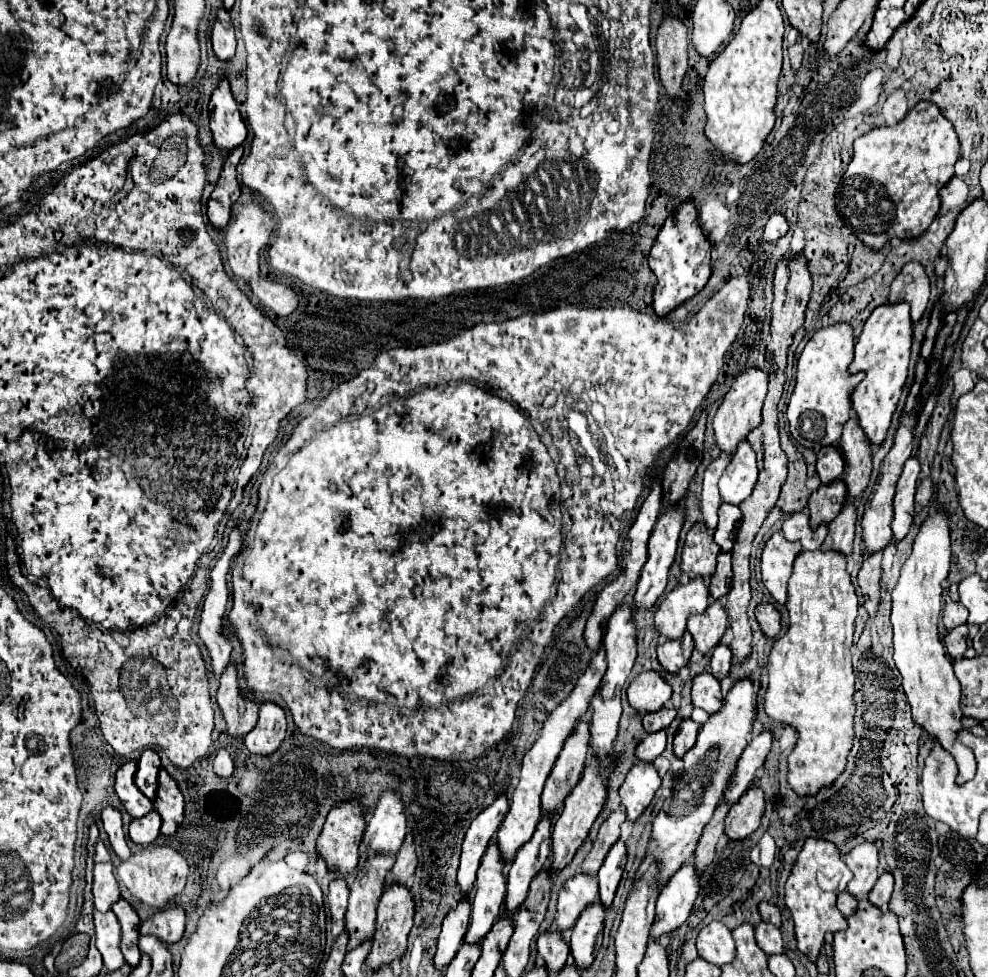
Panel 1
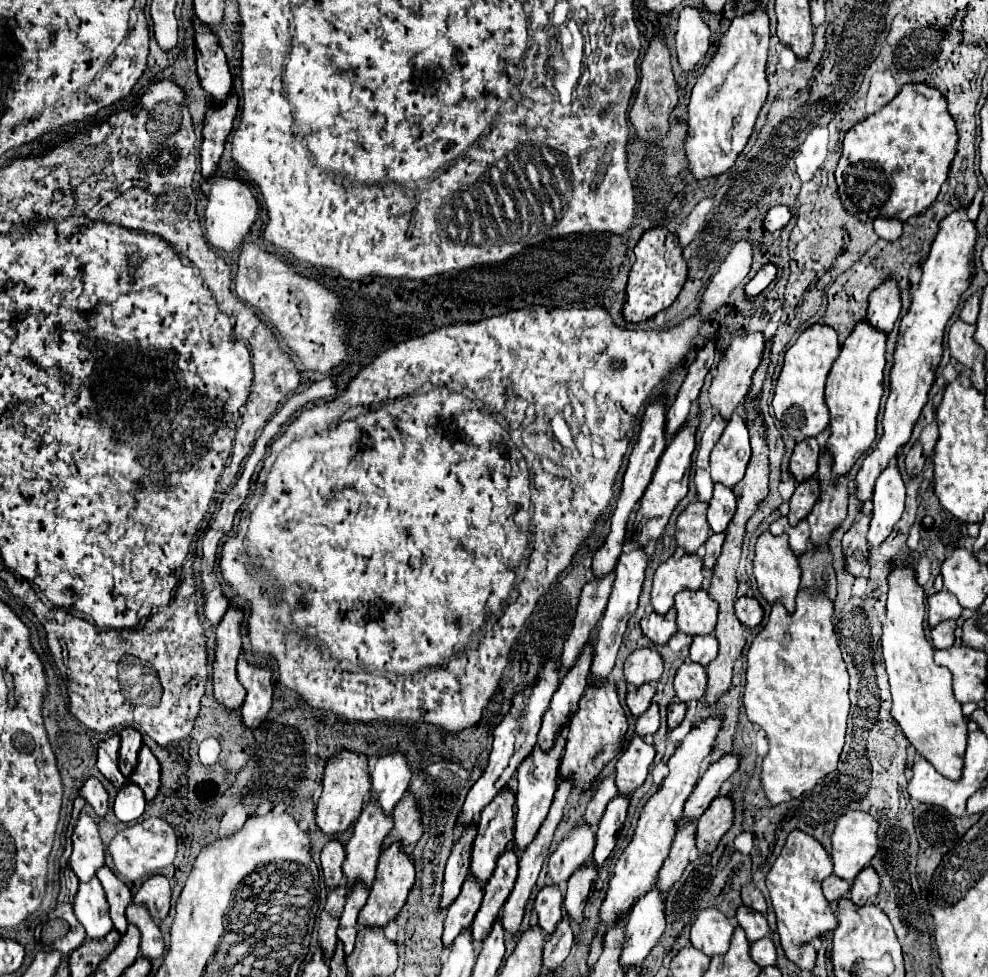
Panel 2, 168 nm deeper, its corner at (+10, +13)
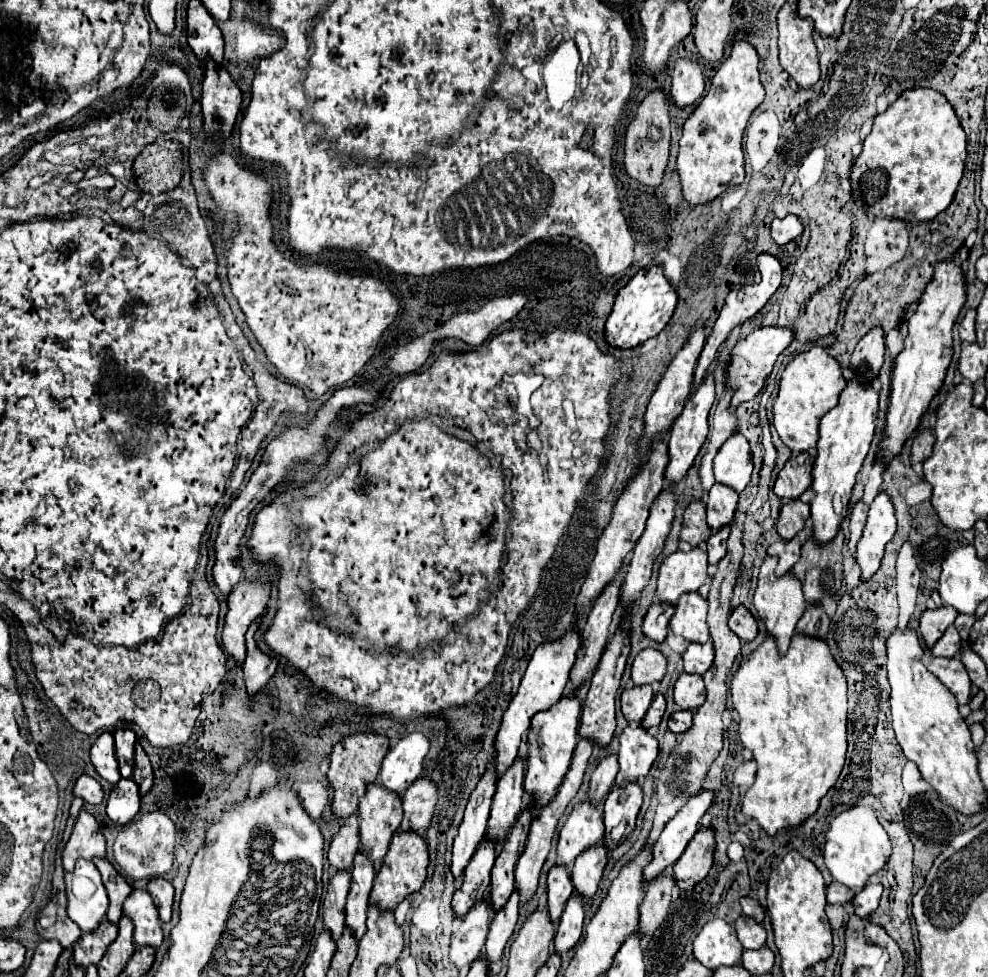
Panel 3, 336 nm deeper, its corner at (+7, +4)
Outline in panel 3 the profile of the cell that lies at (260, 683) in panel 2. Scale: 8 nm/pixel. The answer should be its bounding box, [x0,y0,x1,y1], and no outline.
[242,619,278,695]

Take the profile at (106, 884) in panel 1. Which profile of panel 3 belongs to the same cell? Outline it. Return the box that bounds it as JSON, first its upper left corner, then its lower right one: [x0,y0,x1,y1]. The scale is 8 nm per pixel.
[62,811,106,873]

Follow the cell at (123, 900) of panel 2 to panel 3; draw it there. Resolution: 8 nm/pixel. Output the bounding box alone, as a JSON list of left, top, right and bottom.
[94,859,132,925]

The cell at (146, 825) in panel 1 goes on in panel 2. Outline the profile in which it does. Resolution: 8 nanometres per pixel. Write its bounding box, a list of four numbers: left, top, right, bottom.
[113,780,147,822]

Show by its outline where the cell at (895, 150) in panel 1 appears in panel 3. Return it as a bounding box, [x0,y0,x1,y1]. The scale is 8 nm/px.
[852,89,966,221]

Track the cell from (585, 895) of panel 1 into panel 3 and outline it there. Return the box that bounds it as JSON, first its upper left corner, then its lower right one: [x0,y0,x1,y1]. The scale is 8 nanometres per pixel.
[556,801,604,867]

